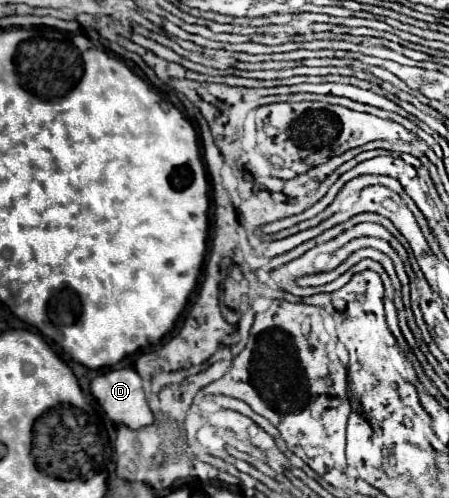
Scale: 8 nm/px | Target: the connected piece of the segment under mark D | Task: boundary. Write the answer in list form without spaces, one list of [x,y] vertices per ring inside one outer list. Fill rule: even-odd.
[[[112,369],[90,383],[92,395],[108,419],[130,429],[152,425],[152,411],[142,391],[142,379],[134,369]]]

